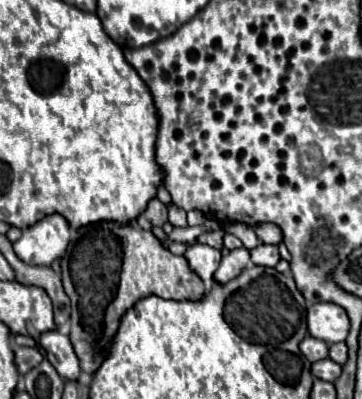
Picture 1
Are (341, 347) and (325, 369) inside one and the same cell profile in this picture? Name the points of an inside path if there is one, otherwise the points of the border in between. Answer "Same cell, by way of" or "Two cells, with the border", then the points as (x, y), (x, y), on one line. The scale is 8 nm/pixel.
Two cells, with the border (328, 357), (331, 360), (333, 360), (333, 362), (337, 362), (337, 364), (342, 365)

